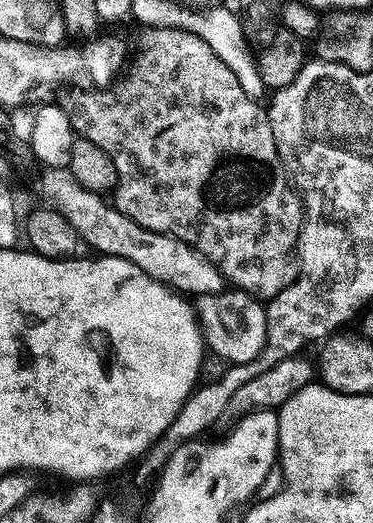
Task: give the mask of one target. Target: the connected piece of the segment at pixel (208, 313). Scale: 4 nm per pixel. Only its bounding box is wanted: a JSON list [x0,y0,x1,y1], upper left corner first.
[194,289,268,364]

